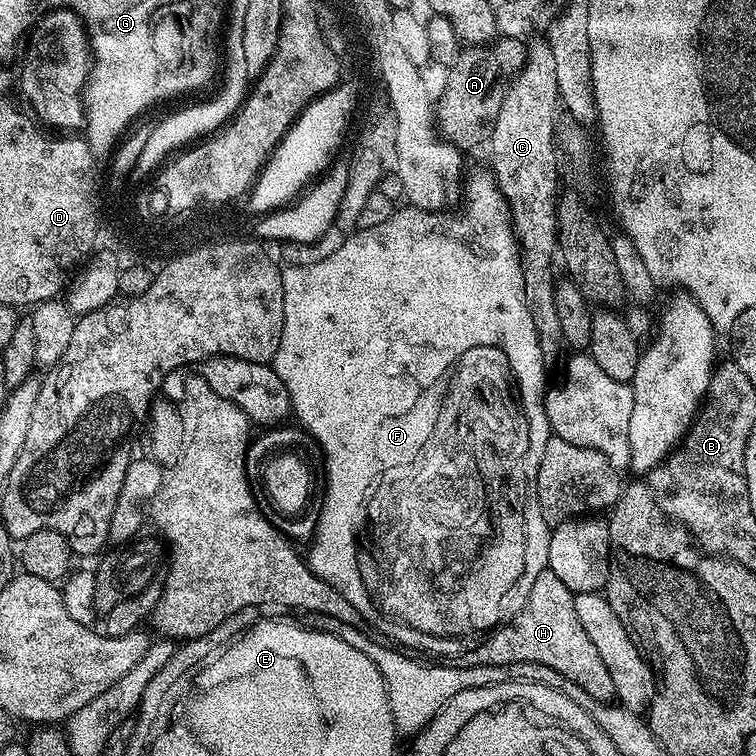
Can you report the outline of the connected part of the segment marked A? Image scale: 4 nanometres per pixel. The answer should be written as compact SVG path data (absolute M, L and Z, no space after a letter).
M515 36L497 37L490 45L465 47L455 62L449 65L442 98L436 102L434 120L439 135L461 150L487 143L502 106L505 83L520 71L526 56L525 43Z

